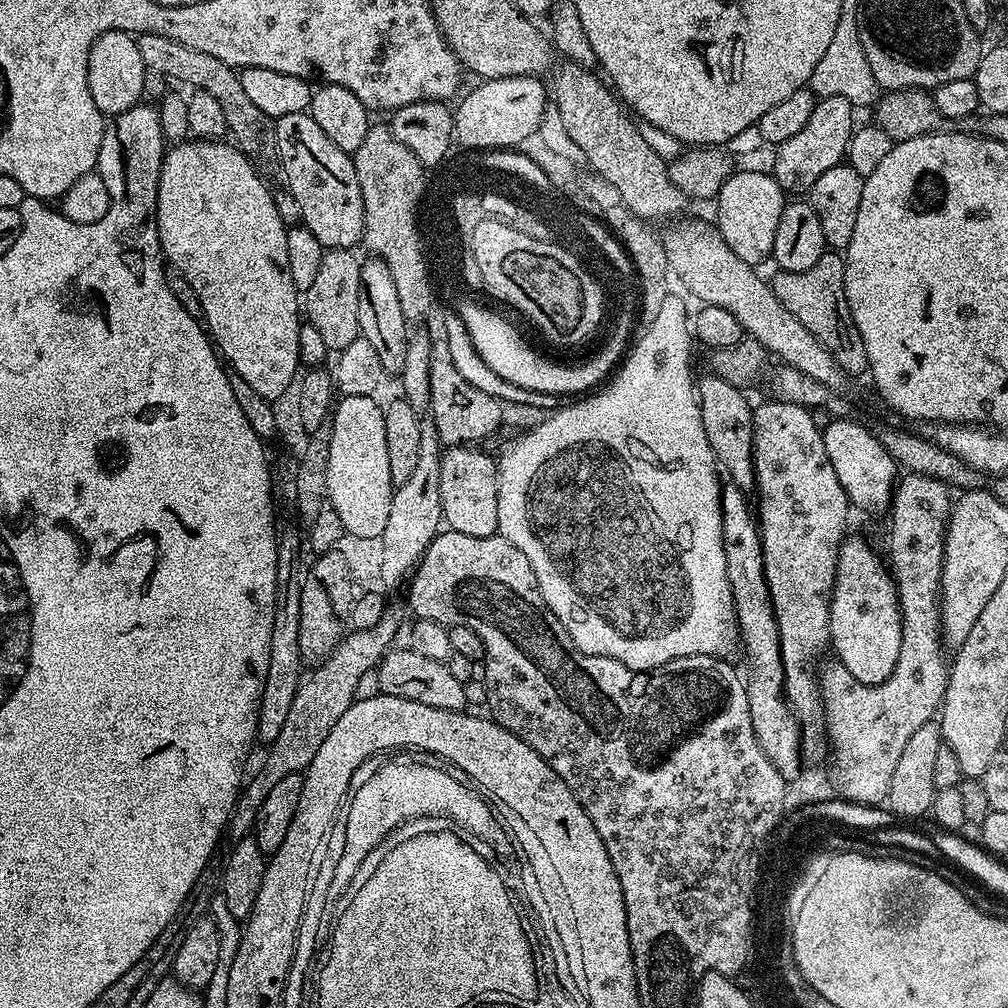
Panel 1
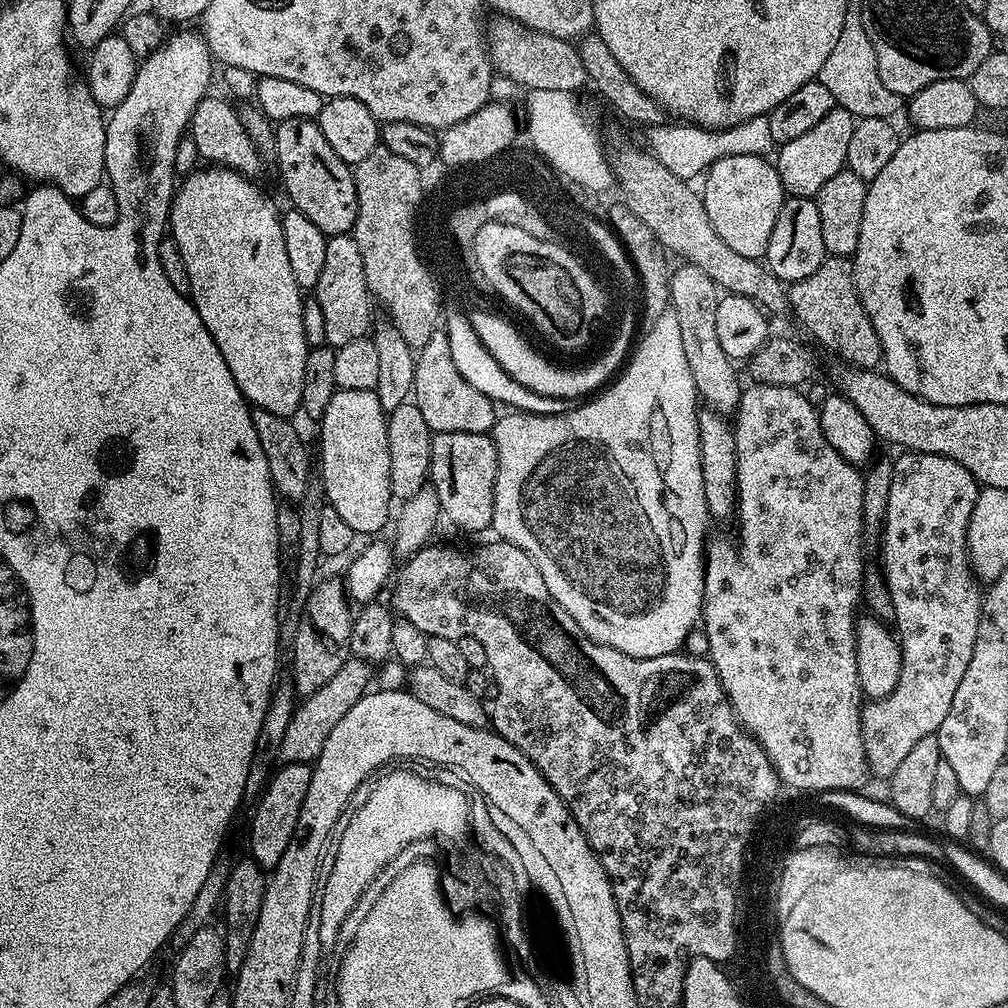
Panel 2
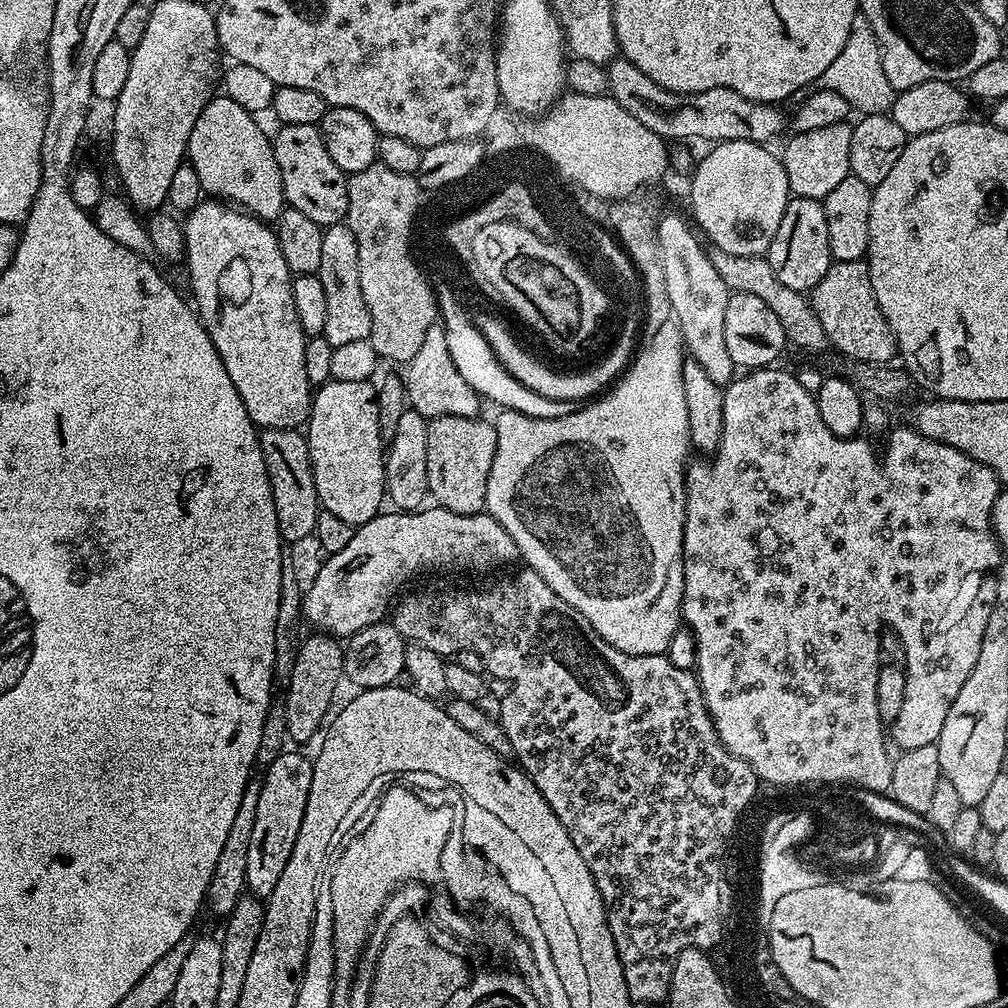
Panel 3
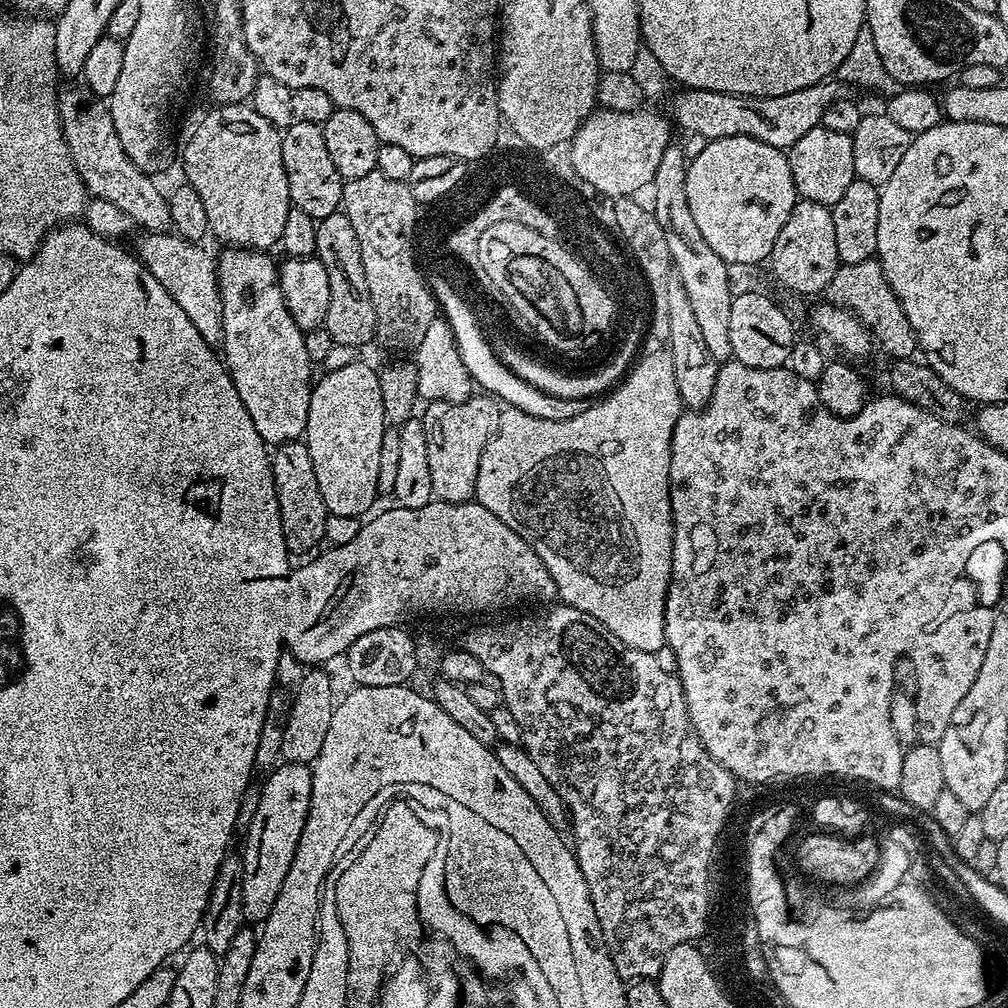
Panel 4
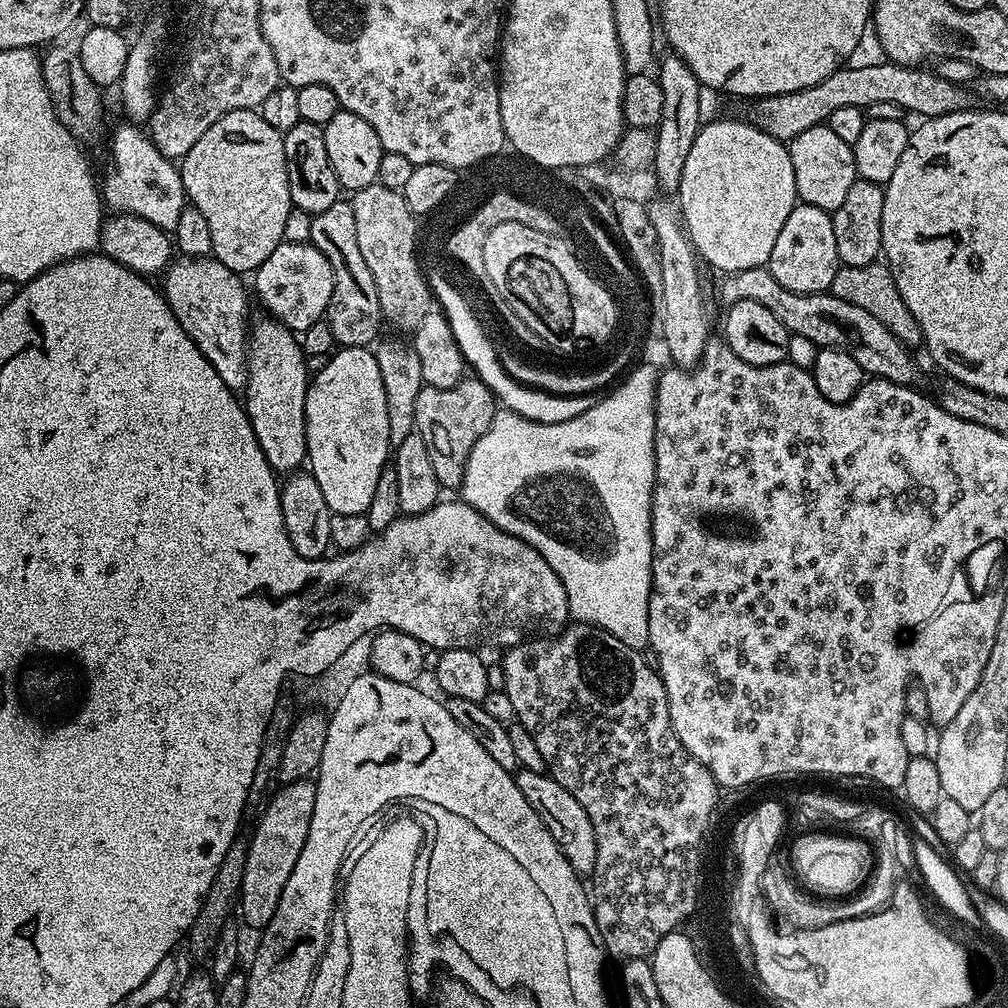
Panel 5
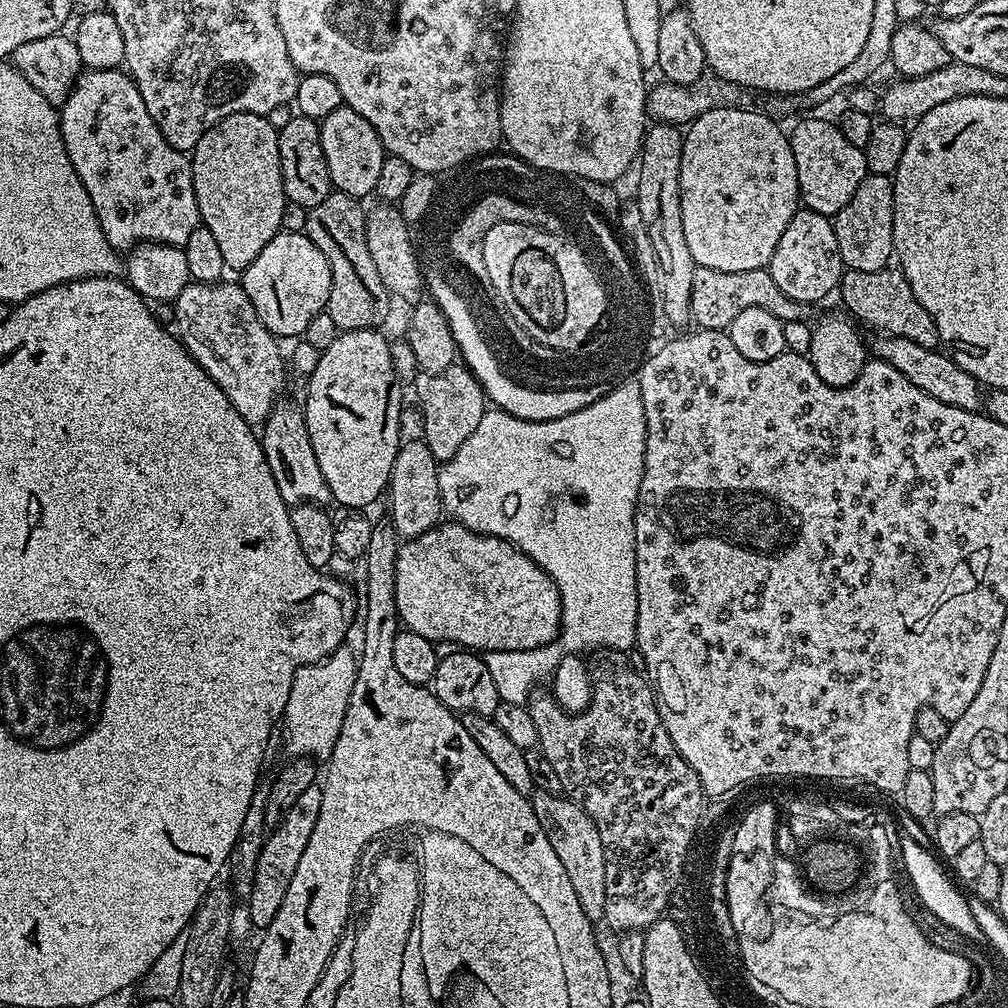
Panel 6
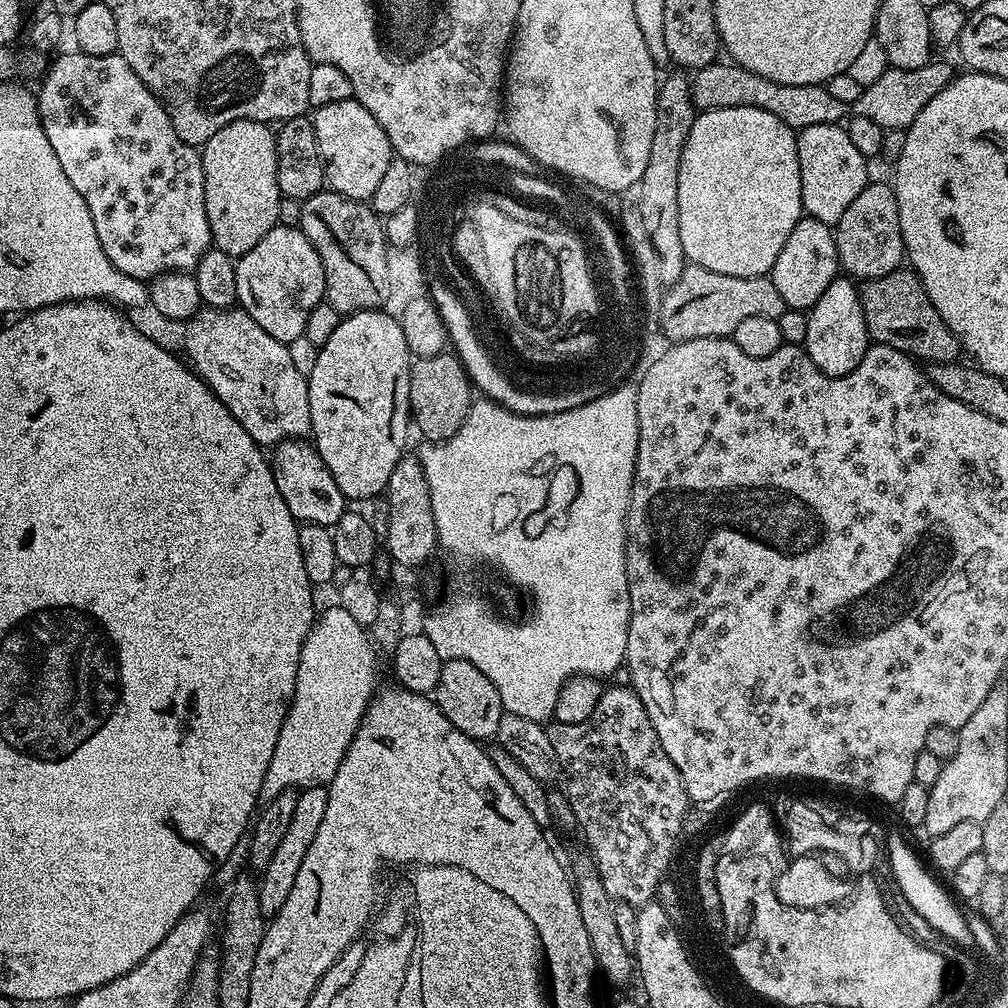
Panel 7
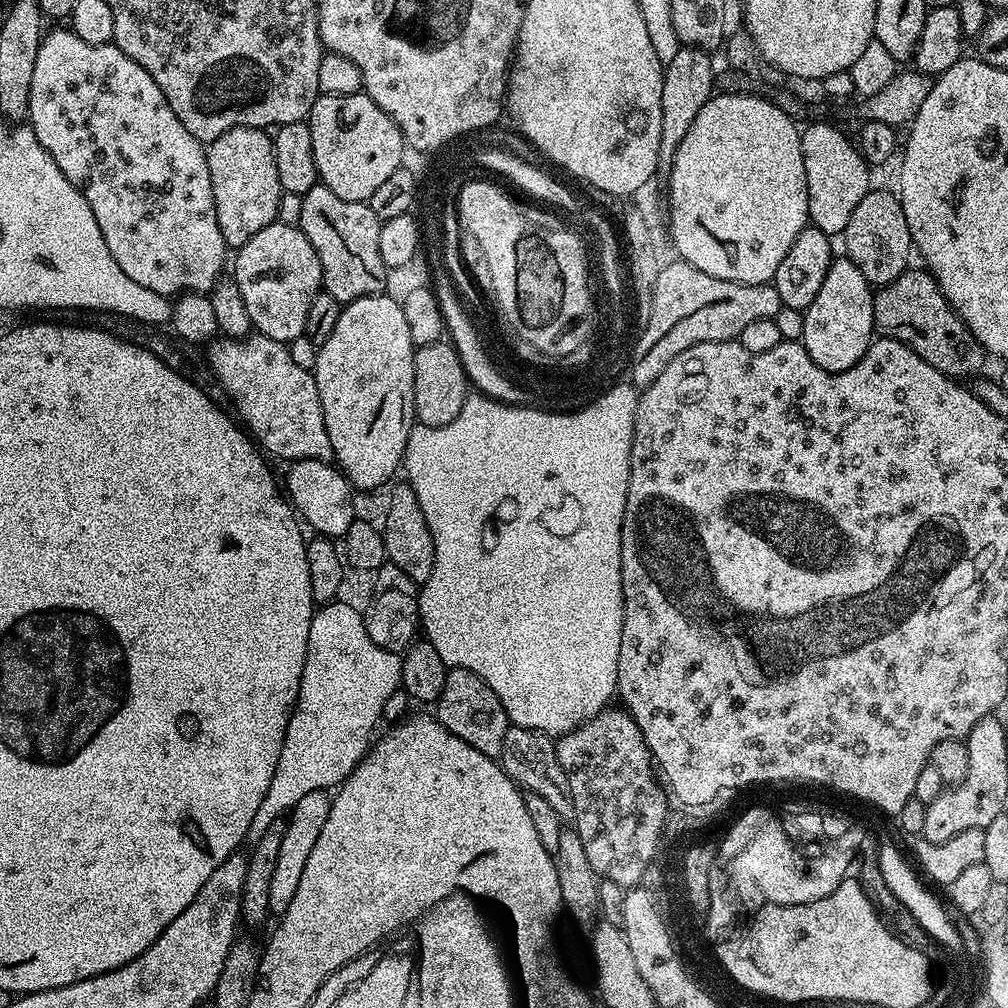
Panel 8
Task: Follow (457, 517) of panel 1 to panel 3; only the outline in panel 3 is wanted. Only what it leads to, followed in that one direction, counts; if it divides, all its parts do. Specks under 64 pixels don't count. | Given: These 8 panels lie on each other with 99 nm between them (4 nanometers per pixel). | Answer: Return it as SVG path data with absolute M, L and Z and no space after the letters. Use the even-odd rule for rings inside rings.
M433 416L426 434L426 478L428 495L439 507L454 514L478 514L486 508L486 482L498 446L498 434L491 419L480 416L454 418Z

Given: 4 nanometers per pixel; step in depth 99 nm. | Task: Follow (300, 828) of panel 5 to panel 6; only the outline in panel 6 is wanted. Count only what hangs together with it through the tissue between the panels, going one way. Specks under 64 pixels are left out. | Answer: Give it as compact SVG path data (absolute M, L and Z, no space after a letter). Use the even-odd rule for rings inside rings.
M312 784L294 801L294 806L286 813L286 818L267 833L267 837L258 856L257 870L254 871L254 884L246 899L250 918L254 927L266 929L274 922L274 914L278 914L278 906L282 906L282 898L286 898L286 890L290 890L290 878L294 878L294 870L298 870L298 862L306 850L306 842L310 842L310 834L314 834L314 826L318 822L318 810L322 810L322 787Z

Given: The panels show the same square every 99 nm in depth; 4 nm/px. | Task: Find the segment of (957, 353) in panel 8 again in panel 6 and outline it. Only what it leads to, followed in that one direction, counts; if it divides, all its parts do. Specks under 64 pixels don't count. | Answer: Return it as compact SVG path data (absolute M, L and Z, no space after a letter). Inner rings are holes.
M889 266L873 272L845 271L844 275L840 277L839 296L841 302L849 308L847 311L861 325L869 324L870 327L877 328L875 330L877 333L898 338L910 338L910 342L918 342L918 346L927 348L939 349L941 347L938 326L934 326L934 318L930 318L930 314L926 314L922 302L918 302L918 298L914 298L914 290L910 290L910 282L906 282L899 267Z

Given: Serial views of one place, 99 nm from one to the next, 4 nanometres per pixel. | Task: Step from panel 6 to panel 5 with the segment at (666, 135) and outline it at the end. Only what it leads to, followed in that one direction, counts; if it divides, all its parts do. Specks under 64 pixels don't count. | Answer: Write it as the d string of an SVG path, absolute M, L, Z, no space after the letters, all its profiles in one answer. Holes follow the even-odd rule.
M653 198L647 203L650 223L654 225L654 234L658 234L658 254L662 266L662 294L658 304L664 313L660 316L659 331L664 337L667 359L672 359L669 361L673 365L691 370L700 363L710 339L708 308L704 305L704 288L700 285L701 265L677 205L668 201L671 199L660 199L664 200Z

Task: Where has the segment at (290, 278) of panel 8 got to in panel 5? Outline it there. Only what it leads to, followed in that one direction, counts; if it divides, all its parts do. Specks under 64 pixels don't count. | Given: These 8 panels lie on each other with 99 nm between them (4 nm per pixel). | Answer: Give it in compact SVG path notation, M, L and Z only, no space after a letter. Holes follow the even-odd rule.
M282 242L274 250L274 254L270 254L270 258L266 258L266 262L262 262L262 266L256 269L254 279L256 279L256 292L260 295L261 302L268 307L267 315L280 324L285 324L291 332L302 334L310 330L314 322L325 319L330 306L330 294L334 294L334 270L330 270L326 254L322 254L322 250L318 250L312 243Z

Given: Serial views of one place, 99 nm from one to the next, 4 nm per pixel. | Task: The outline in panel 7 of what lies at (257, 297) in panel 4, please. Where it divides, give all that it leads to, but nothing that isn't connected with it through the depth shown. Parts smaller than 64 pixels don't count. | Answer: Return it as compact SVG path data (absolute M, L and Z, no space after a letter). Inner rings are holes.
M300 438L283 440L271 449L270 463L274 482L278 482L278 494L282 494L282 502L286 502L296 521L301 525L317 524L331 529L346 511L346 501L342 490L338 490L338 482L334 482L334 474L326 470L326 462L322 462L311 443L304 443L308 442Z

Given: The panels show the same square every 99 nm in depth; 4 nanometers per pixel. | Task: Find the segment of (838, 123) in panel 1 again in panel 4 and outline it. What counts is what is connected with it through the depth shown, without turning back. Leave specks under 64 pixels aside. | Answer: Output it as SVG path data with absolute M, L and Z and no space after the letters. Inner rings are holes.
M822 126L810 130L810 134L802 134L802 138L798 138L798 142L794 142L794 146L787 149L786 155L799 199L831 206L838 202L838 198L842 198L842 194L850 186L850 182L856 179L854 146L852 145L851 135L838 134L838 130L826 130Z

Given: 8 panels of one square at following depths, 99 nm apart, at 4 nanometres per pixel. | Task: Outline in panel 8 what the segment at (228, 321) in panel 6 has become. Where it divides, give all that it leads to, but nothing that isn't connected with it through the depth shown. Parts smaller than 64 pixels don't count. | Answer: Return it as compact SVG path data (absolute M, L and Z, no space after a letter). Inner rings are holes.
M259 334L247 338L216 338L207 345L208 364L216 380L228 391L234 407L240 411L243 427L254 437L255 443L269 457L277 456L283 462L294 460L333 459L330 438L326 434L322 404L318 398L316 377L306 369L300 369L289 352L289 345Z

